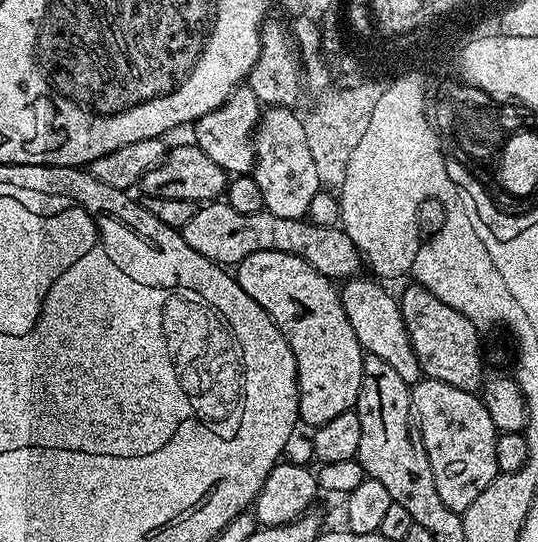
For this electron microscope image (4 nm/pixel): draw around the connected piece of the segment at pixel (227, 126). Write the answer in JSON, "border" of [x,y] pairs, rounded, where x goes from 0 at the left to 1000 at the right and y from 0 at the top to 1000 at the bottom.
{"border":[[[450,155],[411,197],[385,207],[370,223],[357,227],[357,260],[372,277],[385,280],[385,288],[392,288],[392,295],[400,295],[400,303],[407,303],[407,310],[414,310],[420,323],[468,321],[474,290],[470,258],[487,208],[487,188],[474,177],[474,170],[467,170],[461,155]]]}

